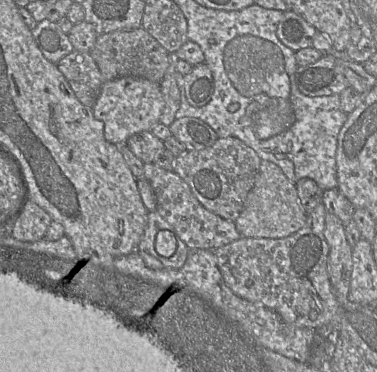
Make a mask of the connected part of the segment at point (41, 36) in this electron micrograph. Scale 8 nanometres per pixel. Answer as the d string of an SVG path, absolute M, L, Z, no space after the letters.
M48 19L40 21L31 32L43 56L53 64L57 65L63 57L74 50L68 35Z

